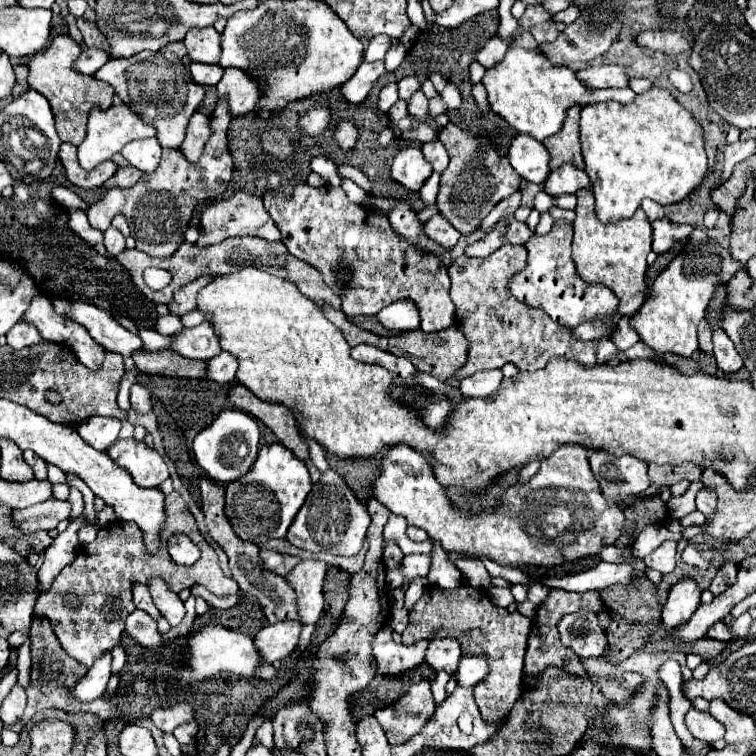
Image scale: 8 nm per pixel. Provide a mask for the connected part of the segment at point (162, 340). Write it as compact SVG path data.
M139 327L139 337L143 339L147 351L159 351L159 349L167 349L167 345L171 343L173 337L167 337L167 335L161 335L161 333L155 333L151 329L145 329L145 327Z

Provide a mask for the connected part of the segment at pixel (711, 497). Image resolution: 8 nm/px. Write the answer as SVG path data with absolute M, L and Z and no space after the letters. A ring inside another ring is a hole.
M699 491L697 495L697 509L707 517L711 519L715 515L715 505L717 505L717 497L713 491Z

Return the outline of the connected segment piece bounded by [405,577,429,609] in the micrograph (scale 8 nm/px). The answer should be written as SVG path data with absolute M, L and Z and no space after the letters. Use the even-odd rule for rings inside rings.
M417 577L417 579L411 579L409 587L407 587L407 593L405 593L405 609L413 609L413 605L417 603L417 599L423 595L423 591L427 589L427 579L425 577Z

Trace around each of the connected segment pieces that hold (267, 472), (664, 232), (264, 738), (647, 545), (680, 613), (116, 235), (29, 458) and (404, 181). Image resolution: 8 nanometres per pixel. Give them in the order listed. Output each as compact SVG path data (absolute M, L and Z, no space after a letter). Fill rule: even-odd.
M273 443L261 447L253 469L241 479L227 483L225 491L225 515L235 533L245 541L257 543L285 537L307 493L311 491L311 477L303 461L295 459L295 455L281 443Z
M663 217L651 225L653 225L653 251L657 255L669 251L677 241L685 239L693 231L691 225L677 225L677 223L669 221L667 217Z
M267 721L267 723L263 723L259 729L257 729L257 733L255 733L255 743L261 743L263 747L267 747L267 749L273 749L273 727L271 727L271 721Z
M649 525L645 527L635 543L633 543L633 557L635 559L643 559L647 557L655 547L659 547L663 541L679 541L681 539L681 533L671 533L665 529L665 525Z
M681 579L677 585L671 587L667 603L661 611L661 621L665 627L681 627L685 625L691 615L701 605L701 589L691 579Z
M109 227L109 229L103 233L103 245L105 245L105 249L115 257L115 255L119 255L119 253L125 249L125 237L123 237L121 231L117 231L115 227Z
M25 451L23 455L25 455L25 461L33 467L35 479L45 479L47 477L47 463L39 455L35 455L33 451Z
M419 147L401 149L391 165L391 177L413 193L419 193L419 189L423 187L431 173L433 173L431 163L427 163Z

